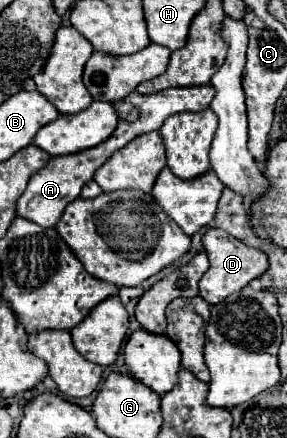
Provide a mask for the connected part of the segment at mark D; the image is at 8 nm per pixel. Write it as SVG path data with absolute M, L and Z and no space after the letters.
M210 228L204 234L202 244L204 244L204 250L208 252L210 268L200 280L200 296L210 304L218 304L224 298L228 298L230 294L242 290L250 280L262 276L268 268L268 260L266 260L264 252L258 252L258 250L242 244L240 240L234 240L230 234L226 234L218 228Z

